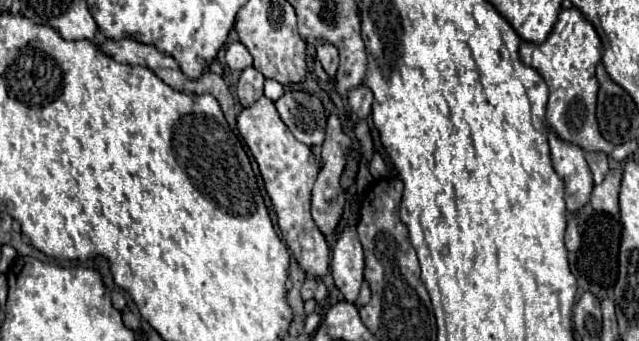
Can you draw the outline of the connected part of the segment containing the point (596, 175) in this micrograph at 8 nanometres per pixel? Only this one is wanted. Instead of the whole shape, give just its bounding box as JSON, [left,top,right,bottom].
[587,153,609,185]

